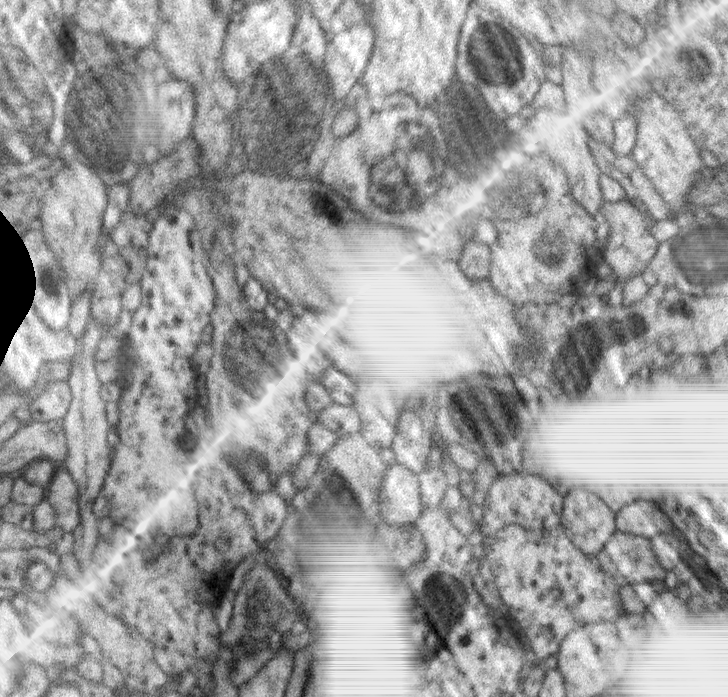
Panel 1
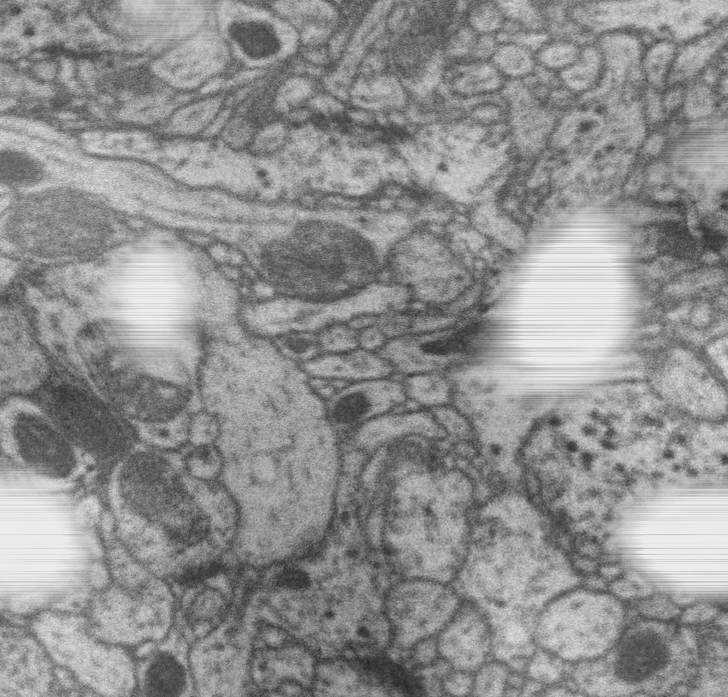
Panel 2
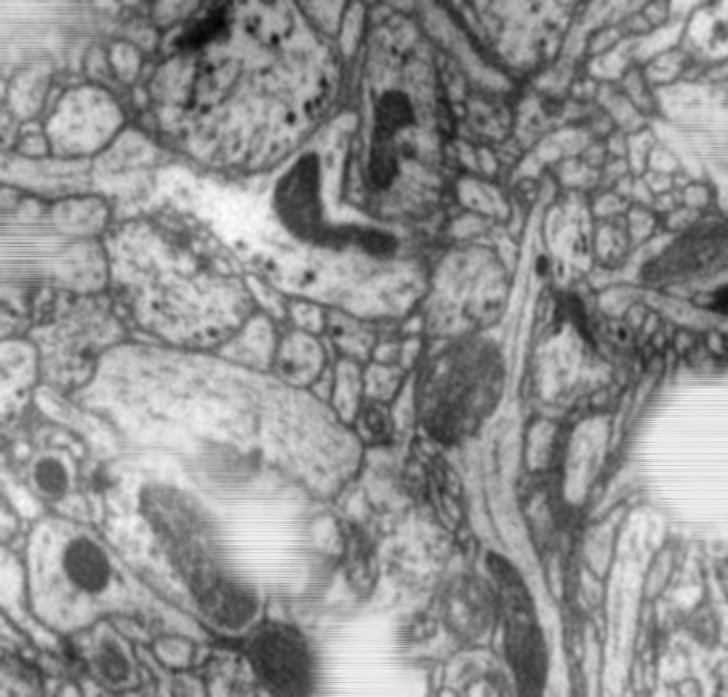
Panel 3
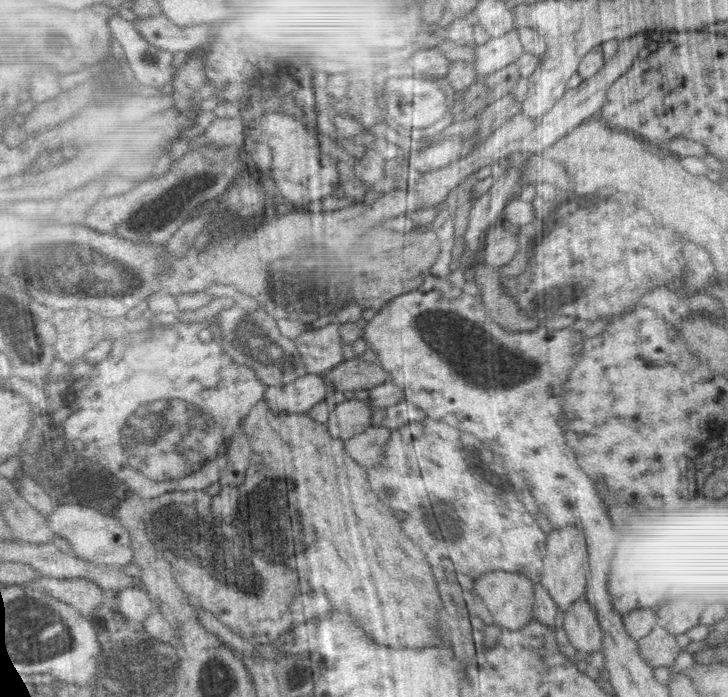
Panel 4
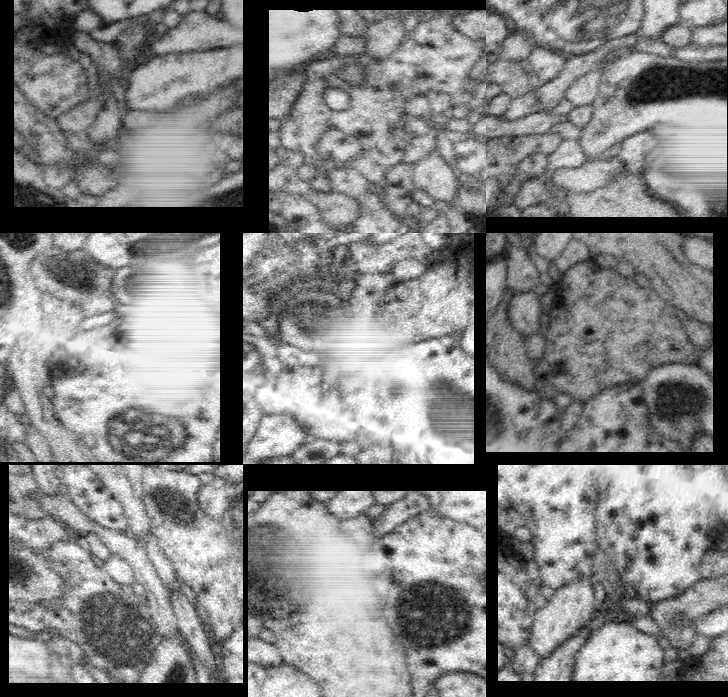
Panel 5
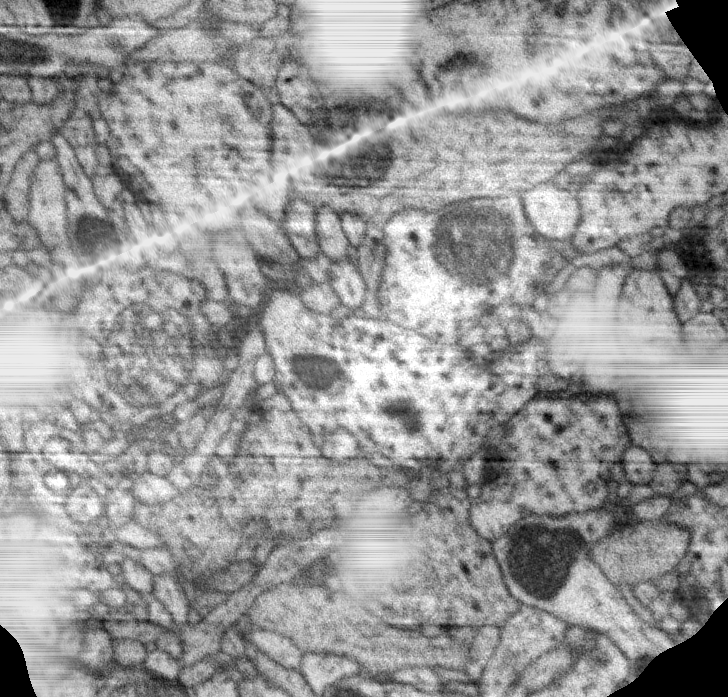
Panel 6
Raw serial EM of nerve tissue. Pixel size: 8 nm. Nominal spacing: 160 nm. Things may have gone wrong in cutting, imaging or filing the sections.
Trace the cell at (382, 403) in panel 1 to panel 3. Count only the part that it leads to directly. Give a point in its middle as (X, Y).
(347, 396)

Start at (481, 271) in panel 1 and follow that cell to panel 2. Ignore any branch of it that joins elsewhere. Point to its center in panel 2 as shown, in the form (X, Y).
(205, 463)

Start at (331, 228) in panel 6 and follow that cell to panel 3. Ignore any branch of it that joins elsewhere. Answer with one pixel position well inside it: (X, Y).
(300, 355)

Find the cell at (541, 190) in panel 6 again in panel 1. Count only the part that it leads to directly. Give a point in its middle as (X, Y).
(586, 520)

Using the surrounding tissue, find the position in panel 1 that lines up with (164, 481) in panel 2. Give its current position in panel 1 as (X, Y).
(497, 200)

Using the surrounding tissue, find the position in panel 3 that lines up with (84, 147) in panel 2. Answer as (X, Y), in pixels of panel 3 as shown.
(553, 615)

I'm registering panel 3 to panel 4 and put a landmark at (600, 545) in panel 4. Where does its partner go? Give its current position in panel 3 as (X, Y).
(115, 168)

